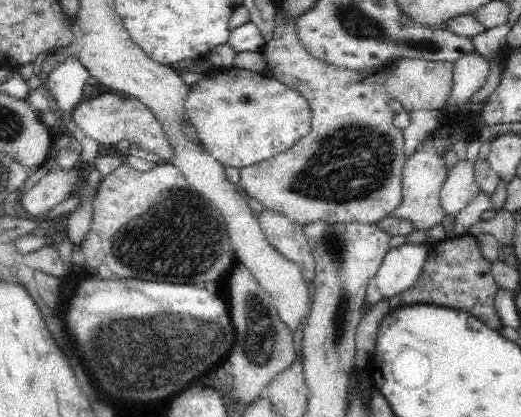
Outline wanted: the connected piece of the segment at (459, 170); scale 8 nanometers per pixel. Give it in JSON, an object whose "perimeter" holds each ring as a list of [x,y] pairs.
{"perimeter":[[[458,160],[448,173],[440,189],[440,201],[446,213],[460,215],[460,211],[478,195],[480,187],[474,175],[474,160]]]}

